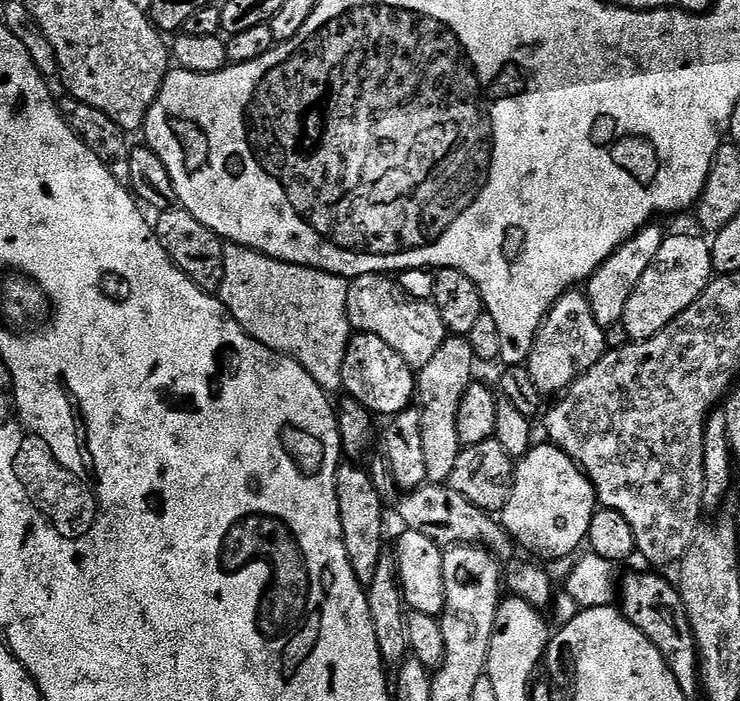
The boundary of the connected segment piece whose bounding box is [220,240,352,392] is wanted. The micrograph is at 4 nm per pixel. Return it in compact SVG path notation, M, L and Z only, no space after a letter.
M233 240L224 248L221 300L228 305L229 311L250 336L260 340L270 349L295 356L327 392L334 392L343 387L345 354L352 337L349 318L349 283L349 279L339 273L281 260L254 248L237 244Z

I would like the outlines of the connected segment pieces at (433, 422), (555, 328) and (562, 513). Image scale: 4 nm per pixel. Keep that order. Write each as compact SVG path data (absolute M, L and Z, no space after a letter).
M445 335L442 346L418 372L418 407L422 414L422 450L426 453L426 474L433 484L451 481L458 454L462 451L458 426L462 394L474 383L472 364L477 363L467 335Z
M569 290L560 295L542 322L526 361L530 378L534 378L541 397L563 393L590 366L597 364L610 344L604 336L607 336L606 330L596 320L583 291Z
M543 443L533 445L516 464L511 496L507 500L507 506L501 509L500 523L520 546L522 544L530 551L548 558L562 558L585 543L593 514L598 510L598 497L592 481L576 461L555 444Z

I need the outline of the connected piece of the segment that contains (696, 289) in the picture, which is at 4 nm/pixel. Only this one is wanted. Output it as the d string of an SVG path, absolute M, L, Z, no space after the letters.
M665 235L662 250L658 250L646 274L642 274L642 282L634 286L630 302L626 302L622 328L628 331L629 341L648 340L661 332L665 326L674 322L674 318L678 318L678 314L699 300L712 283L712 246L707 239L703 240L703 235L700 236Z

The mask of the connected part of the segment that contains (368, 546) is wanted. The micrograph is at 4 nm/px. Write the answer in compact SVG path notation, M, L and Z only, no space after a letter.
M341 463L336 471L336 489L339 491L340 521L343 524L344 541L352 567L362 584L368 586L382 562L382 536L384 534L384 506L373 480L358 466Z

